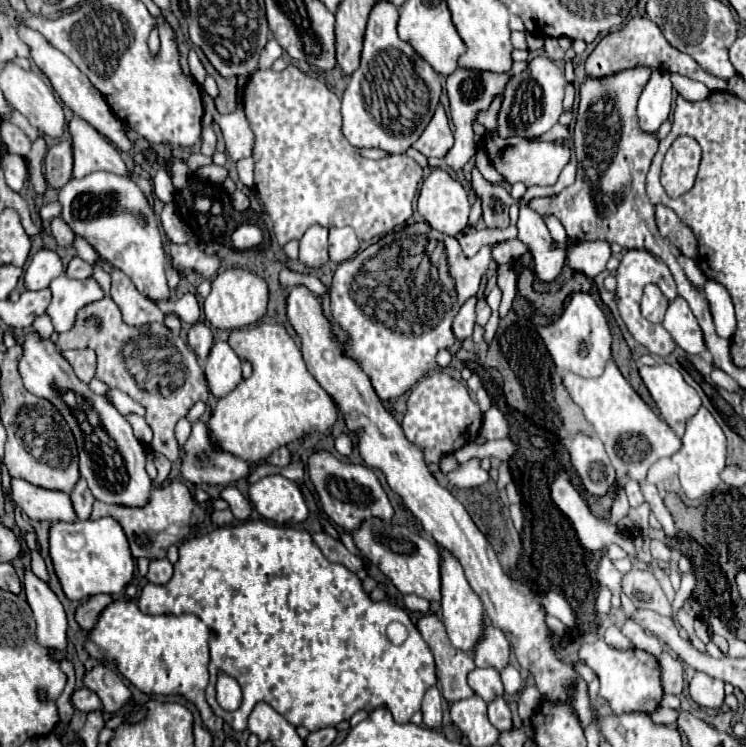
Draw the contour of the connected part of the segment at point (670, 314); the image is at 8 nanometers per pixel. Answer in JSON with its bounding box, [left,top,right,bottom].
[663,297,705,355]

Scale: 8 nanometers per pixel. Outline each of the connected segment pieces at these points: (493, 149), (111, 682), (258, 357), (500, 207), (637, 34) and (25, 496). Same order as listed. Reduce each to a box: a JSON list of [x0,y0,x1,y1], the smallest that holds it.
[[477,97,569,187],[85,665,133,715],[209,323,339,463],[473,169,515,227],[585,15,727,91],[11,479,77,521]]

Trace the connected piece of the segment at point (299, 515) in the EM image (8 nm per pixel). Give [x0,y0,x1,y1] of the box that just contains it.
[249,475,309,525]

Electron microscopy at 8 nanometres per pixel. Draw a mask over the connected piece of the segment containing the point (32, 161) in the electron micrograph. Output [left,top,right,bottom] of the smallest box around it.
[25,137,47,195]

